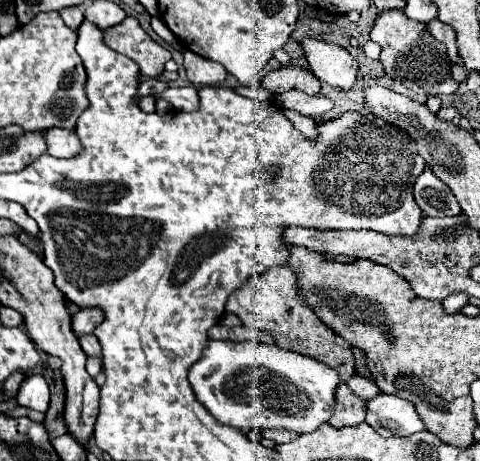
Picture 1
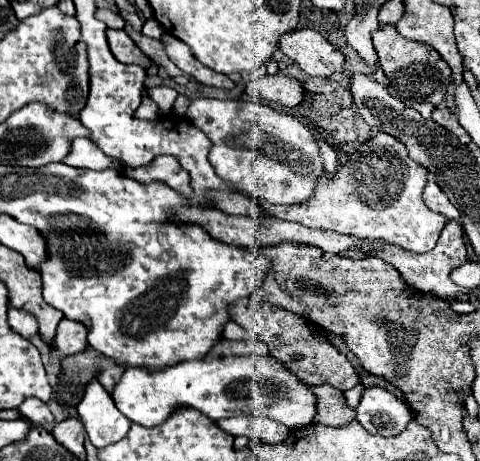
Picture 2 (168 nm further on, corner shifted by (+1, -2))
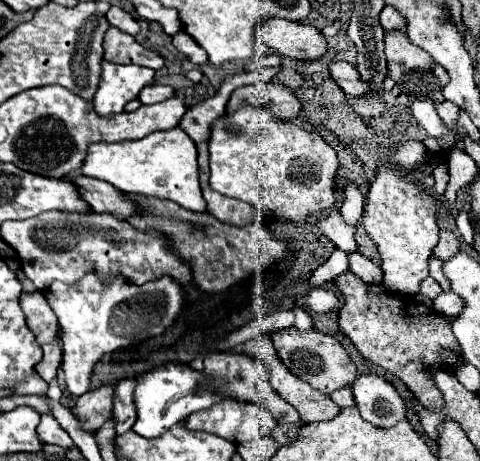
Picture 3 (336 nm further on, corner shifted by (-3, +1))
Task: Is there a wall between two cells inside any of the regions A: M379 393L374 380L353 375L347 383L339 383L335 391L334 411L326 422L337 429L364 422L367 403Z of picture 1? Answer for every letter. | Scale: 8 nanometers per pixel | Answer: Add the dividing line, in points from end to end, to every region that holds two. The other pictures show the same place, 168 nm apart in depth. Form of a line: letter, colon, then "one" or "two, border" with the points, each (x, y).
A: two, border (346, 383), (356, 396), (368, 401)

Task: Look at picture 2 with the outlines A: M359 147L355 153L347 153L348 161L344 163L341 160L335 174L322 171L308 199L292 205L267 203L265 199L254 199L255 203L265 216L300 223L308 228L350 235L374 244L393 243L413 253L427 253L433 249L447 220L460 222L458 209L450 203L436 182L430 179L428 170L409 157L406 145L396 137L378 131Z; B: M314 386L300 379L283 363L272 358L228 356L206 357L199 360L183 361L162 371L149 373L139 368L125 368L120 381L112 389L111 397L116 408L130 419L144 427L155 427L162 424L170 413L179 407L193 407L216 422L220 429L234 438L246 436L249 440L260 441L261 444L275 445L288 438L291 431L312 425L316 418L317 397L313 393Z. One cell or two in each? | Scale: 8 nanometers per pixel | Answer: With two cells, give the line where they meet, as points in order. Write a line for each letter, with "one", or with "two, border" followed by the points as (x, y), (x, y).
A: two, border (430, 179), (423, 187), (421, 193), (423, 203), (430, 210), (438, 212), (447, 219)
B: two, border (215, 421), (219, 418), (231, 417), (237, 414), (256, 414), (284, 424), (290, 432)

